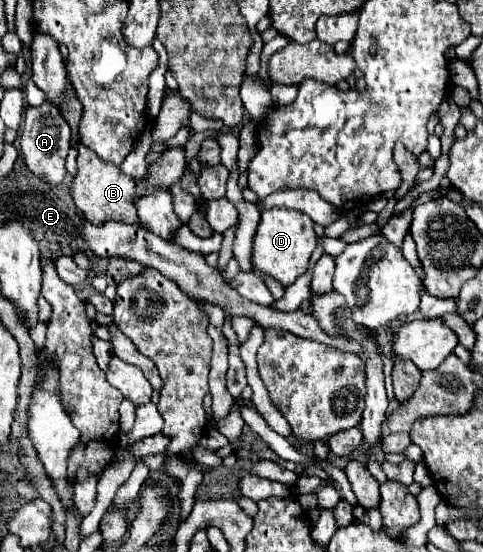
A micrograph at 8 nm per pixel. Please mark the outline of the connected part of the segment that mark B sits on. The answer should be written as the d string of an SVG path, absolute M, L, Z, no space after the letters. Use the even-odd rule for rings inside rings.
M79 144L77 152L79 152L77 174L73 178L71 198L75 206L83 212L85 220L89 220L95 226L105 224L109 220L117 220L125 224L139 224L139 216L135 208L135 180L127 176L125 172L121 172L117 164L99 160L99 156L95 156L95 152L85 148L83 144Z

